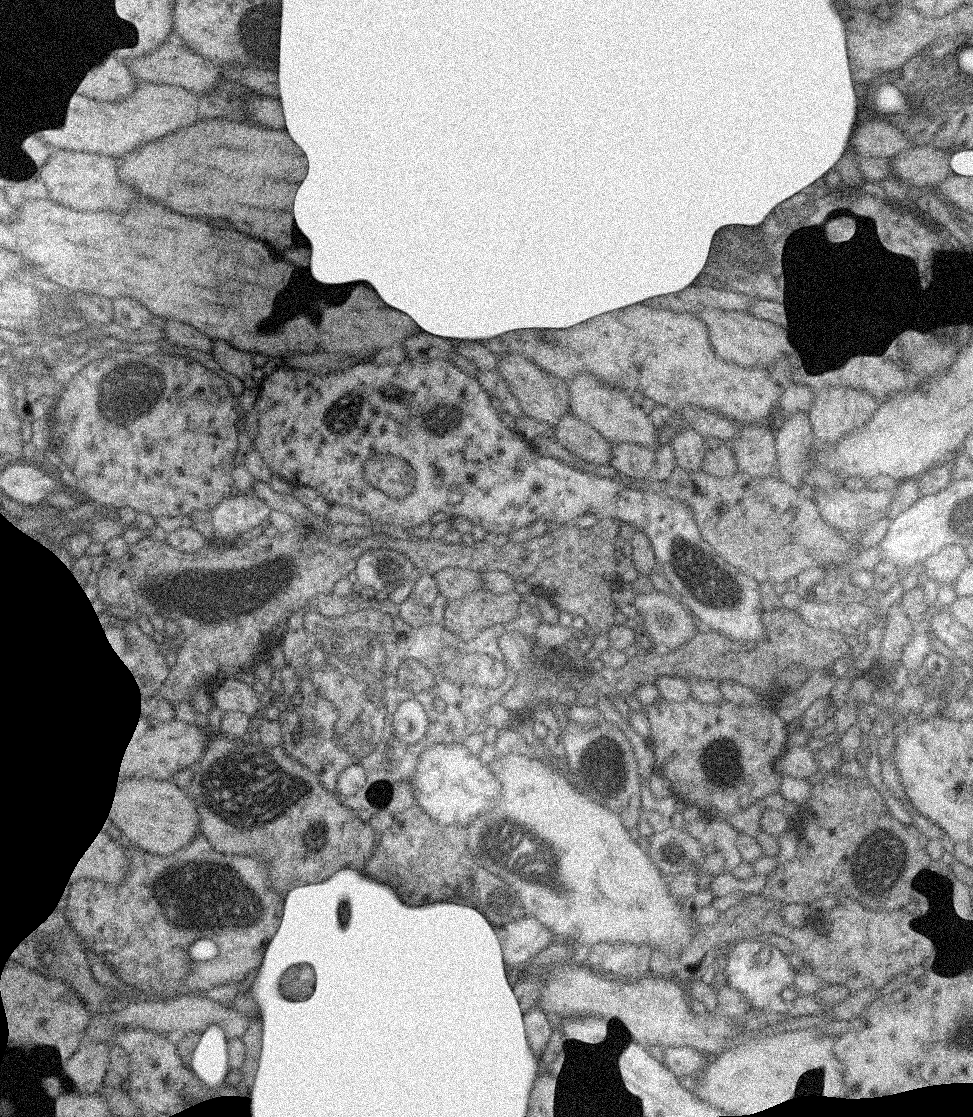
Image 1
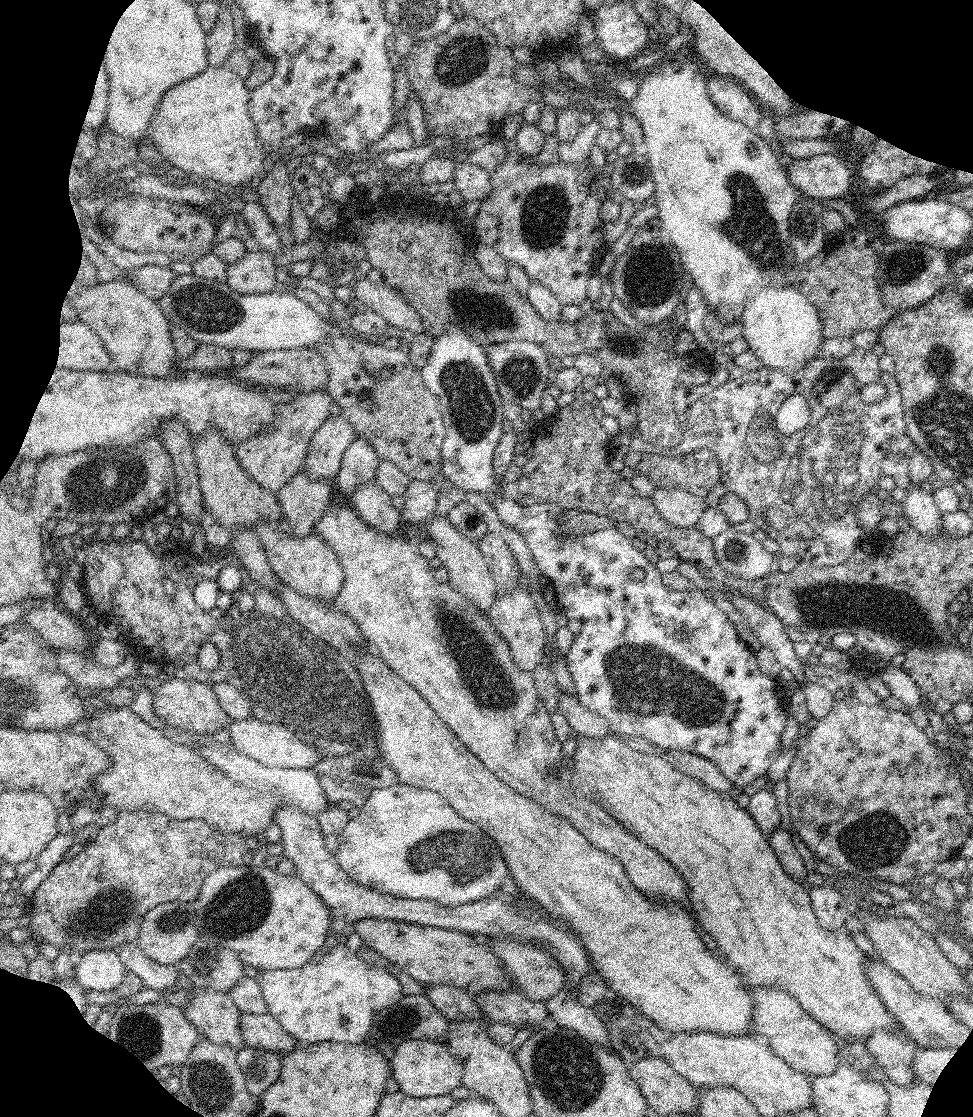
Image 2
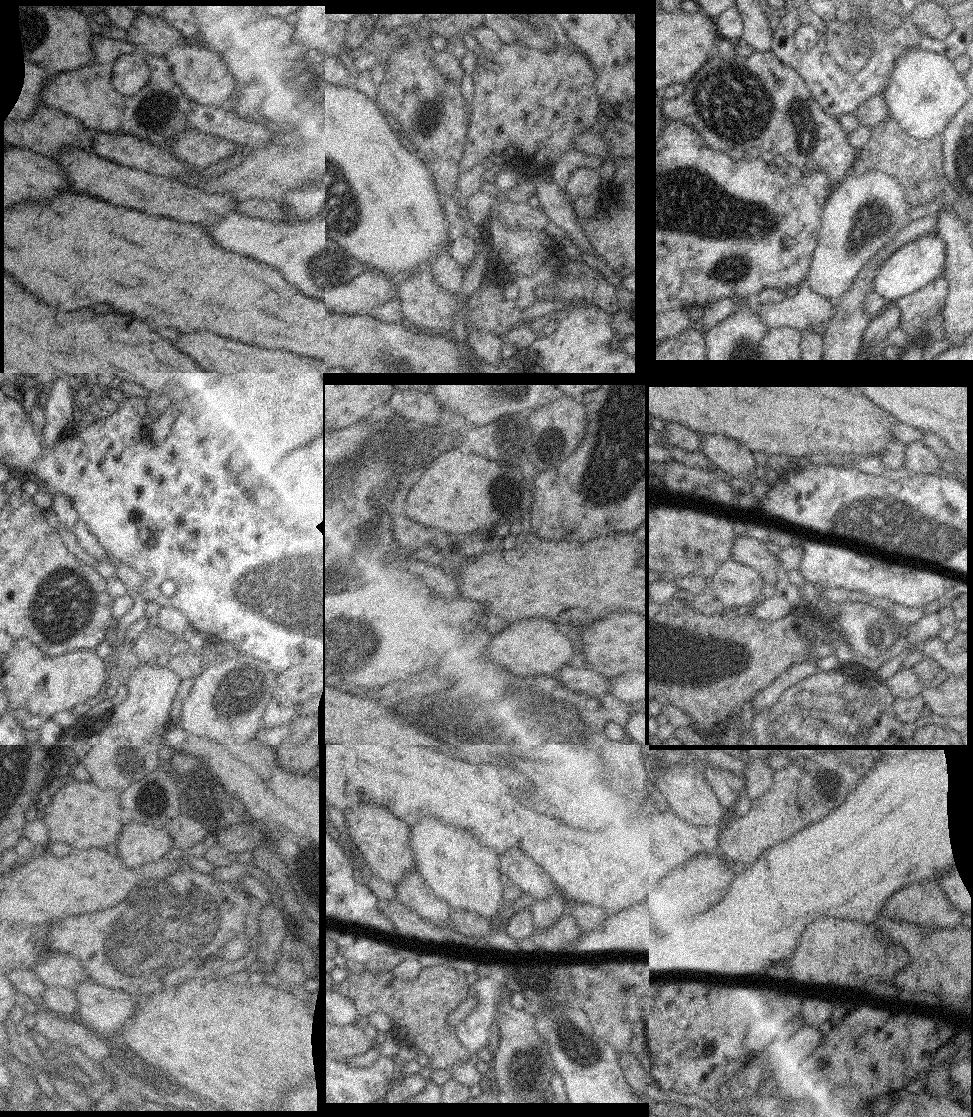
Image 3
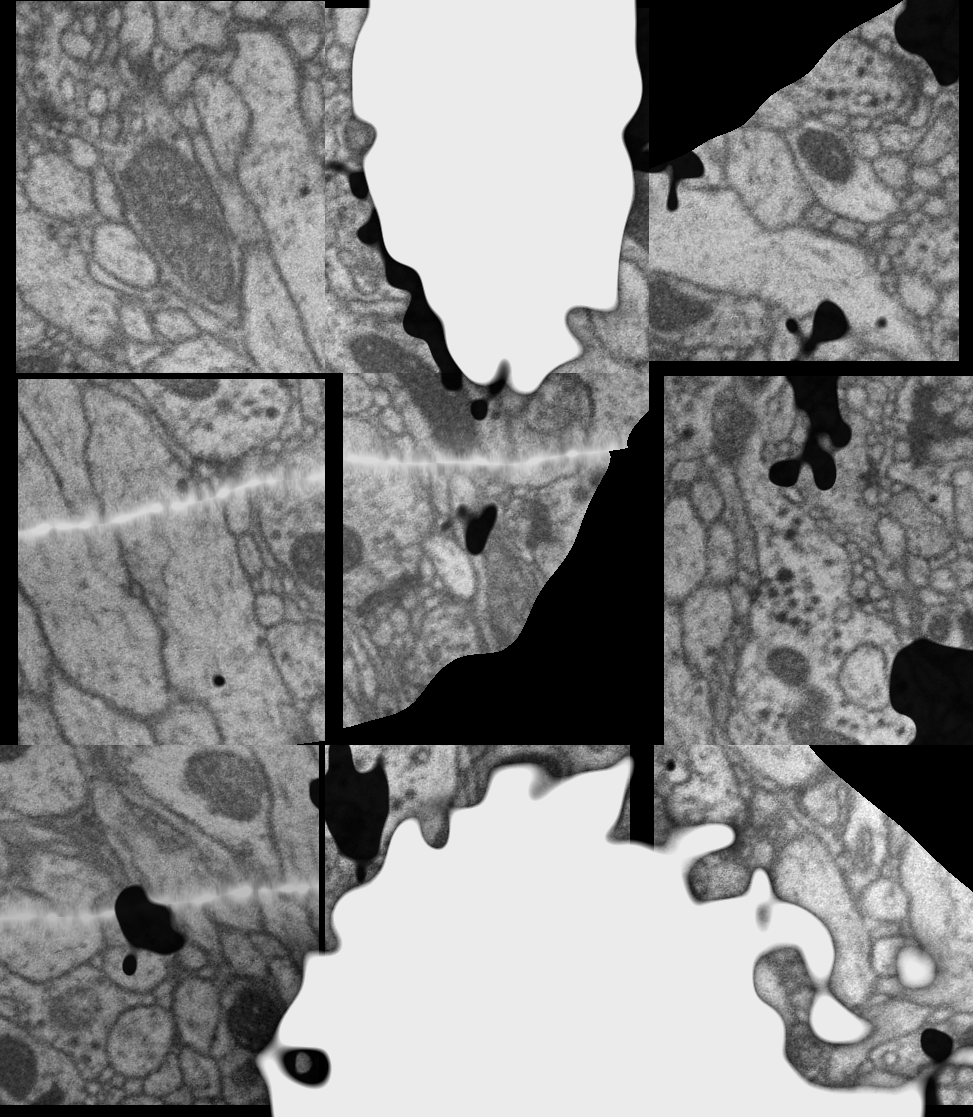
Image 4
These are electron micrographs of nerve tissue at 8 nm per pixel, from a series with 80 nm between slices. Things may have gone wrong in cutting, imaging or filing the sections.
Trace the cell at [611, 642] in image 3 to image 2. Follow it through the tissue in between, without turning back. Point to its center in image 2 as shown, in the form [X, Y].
[190, 705]

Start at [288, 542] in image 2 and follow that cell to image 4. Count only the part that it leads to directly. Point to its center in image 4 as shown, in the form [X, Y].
[225, 118]

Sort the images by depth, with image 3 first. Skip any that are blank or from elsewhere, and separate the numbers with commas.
3, 4, 1, 2

